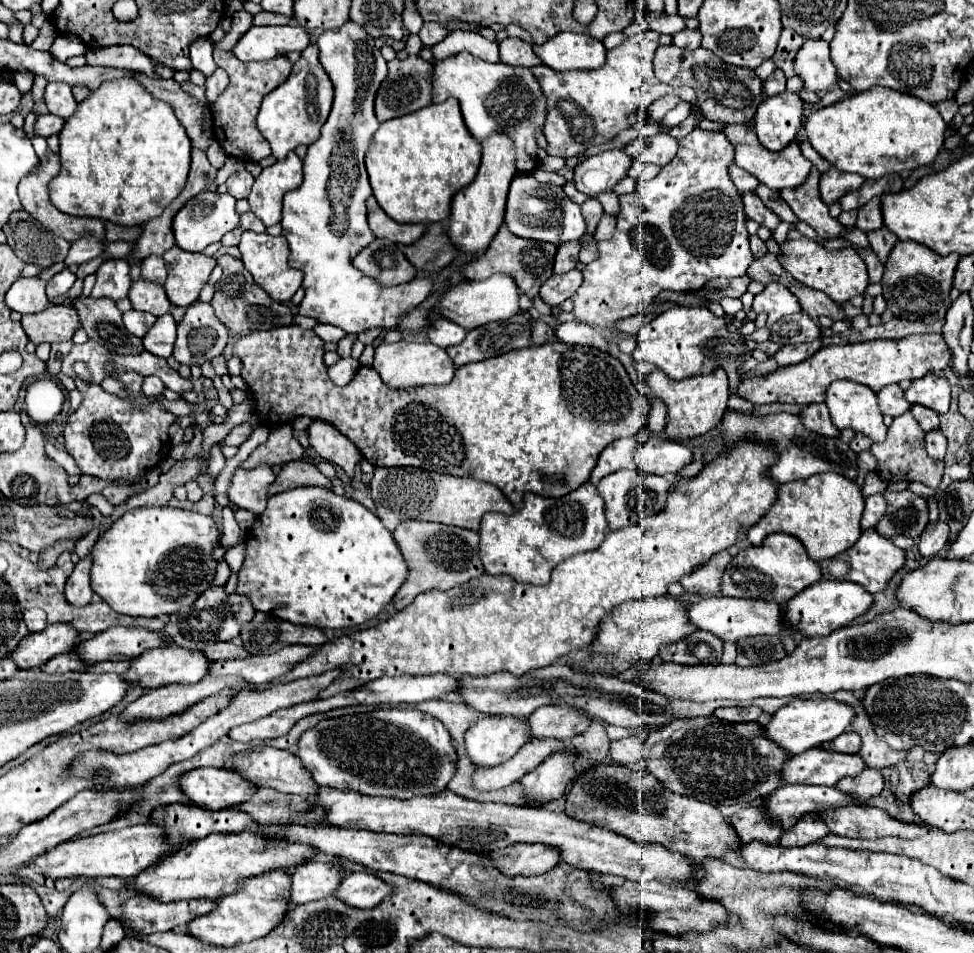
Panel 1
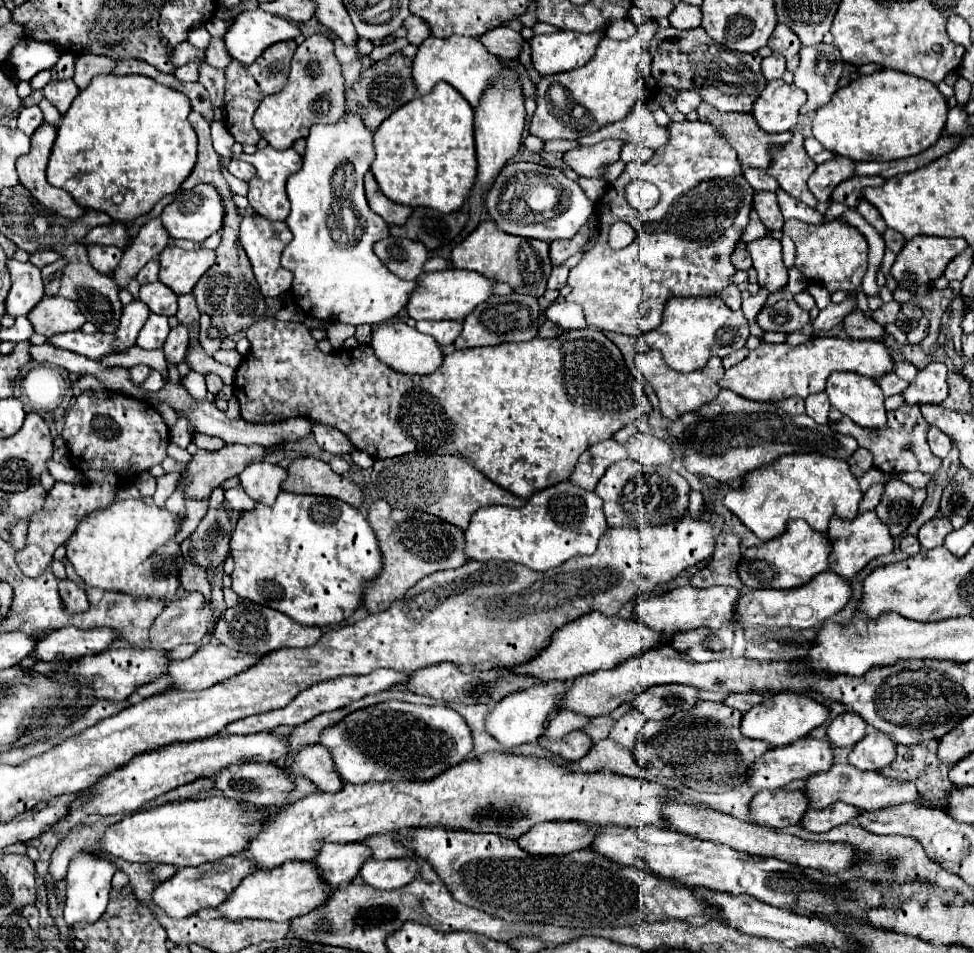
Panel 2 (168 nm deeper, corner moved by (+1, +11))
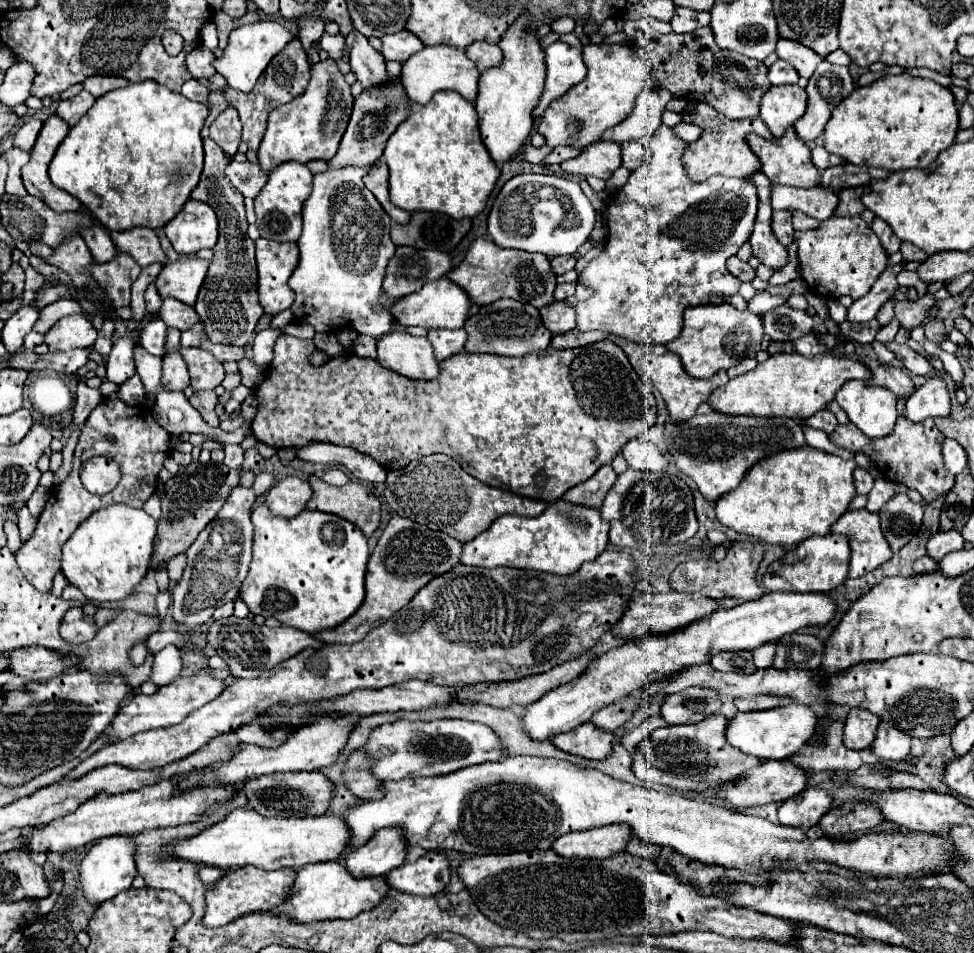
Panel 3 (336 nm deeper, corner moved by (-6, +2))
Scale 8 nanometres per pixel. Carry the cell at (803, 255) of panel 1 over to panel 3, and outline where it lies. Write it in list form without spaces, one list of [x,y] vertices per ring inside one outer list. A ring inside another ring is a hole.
[[[830,217],[818,229],[796,231],[794,243],[798,245],[800,275],[810,291],[822,297],[840,299],[850,295],[860,299],[874,285],[878,275],[886,269],[888,255],[876,233],[860,217]]]

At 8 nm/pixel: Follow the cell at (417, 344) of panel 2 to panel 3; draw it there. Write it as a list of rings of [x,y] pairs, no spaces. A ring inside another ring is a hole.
[[[392,331],[378,339],[378,361],[384,367],[388,367],[390,371],[396,371],[396,373],[400,373],[404,377],[412,377],[412,379],[436,379],[440,373],[440,367],[434,357],[430,341],[426,337],[412,337],[406,331]]]

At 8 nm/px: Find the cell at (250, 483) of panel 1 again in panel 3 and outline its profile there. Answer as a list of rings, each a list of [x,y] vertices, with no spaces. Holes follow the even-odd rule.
[[[296,475],[284,477],[266,493],[266,507],[278,517],[296,517],[306,509],[304,505],[310,495],[312,489],[304,479]]]

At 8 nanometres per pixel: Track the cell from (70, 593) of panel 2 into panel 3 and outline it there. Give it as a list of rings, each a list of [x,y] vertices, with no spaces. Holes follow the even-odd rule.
[[[72,607],[66,611],[62,625],[60,625],[60,635],[70,641],[70,643],[84,643],[92,639],[98,631],[98,625],[92,615],[86,615],[82,607]]]

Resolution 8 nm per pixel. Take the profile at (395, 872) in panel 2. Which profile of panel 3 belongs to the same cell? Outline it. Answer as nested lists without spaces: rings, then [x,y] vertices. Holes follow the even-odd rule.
[[[428,851],[416,863],[404,863],[386,875],[392,889],[408,895],[436,895],[450,879],[448,861],[438,851]]]

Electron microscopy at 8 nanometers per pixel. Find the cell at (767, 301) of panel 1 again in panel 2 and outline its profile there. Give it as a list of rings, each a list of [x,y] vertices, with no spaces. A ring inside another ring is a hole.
[[[761,236],[747,244],[747,252],[753,260],[753,268],[759,274],[759,284],[771,294],[781,292],[787,284],[787,268],[781,260],[781,242],[771,236]]]

